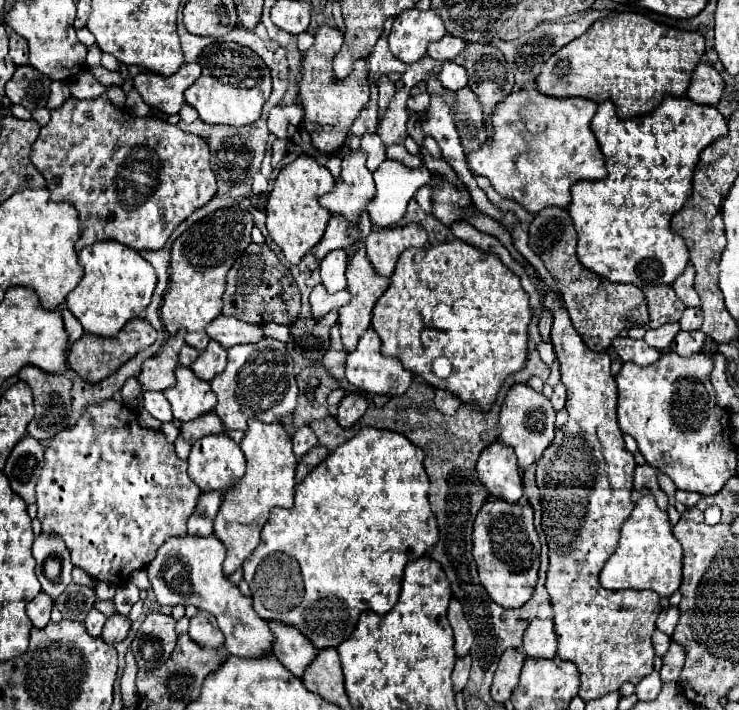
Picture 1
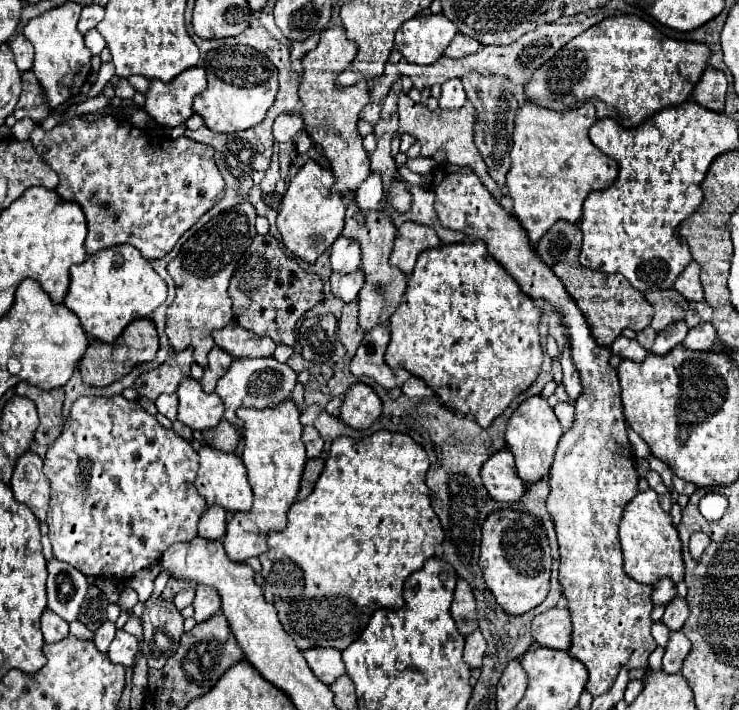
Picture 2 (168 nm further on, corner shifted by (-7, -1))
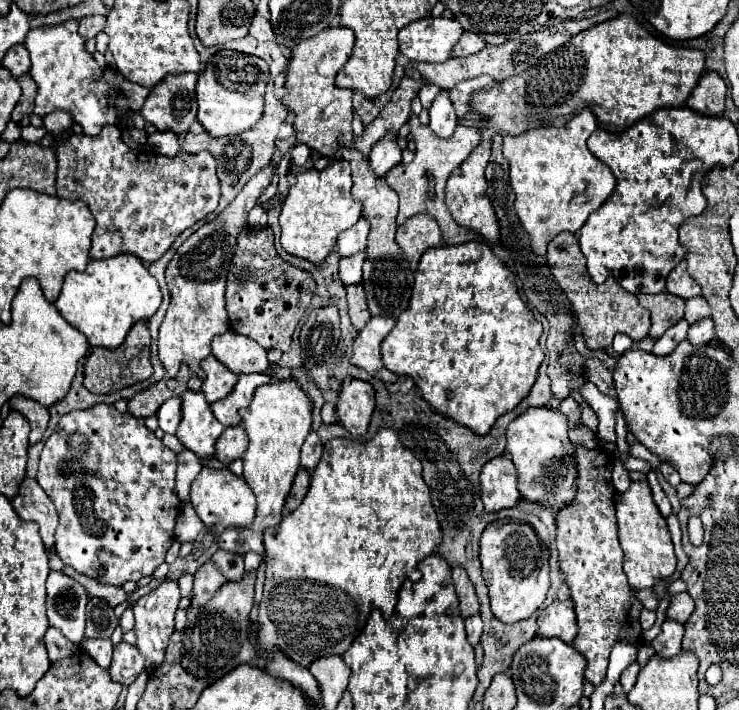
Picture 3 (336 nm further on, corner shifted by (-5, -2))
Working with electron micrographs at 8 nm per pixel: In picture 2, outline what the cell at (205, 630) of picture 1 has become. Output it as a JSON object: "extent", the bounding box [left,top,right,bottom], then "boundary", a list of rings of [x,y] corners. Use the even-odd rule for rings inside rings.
{"extent":[193,587,221,623],"boundary":[[[197,587],[193,601],[193,609],[195,609],[193,619],[197,623],[209,619],[213,613],[219,611],[219,607],[221,607],[221,597],[217,595],[217,591],[213,591],[213,587]]]}

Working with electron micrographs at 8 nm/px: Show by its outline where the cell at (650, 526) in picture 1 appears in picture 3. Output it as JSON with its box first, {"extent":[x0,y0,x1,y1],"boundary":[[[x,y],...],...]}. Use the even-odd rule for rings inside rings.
{"extent":[617,480,677,588],"boundary":[[[647,480],[633,482],[627,492],[617,496],[617,524],[619,542],[625,552],[623,570],[631,588],[651,588],[657,578],[669,578],[675,574],[677,556],[673,552],[673,542],[667,530],[667,522],[653,502]]]}

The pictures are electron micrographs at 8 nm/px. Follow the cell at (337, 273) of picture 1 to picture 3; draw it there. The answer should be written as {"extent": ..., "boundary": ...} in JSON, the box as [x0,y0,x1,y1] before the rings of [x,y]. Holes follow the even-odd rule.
{"extent":[337,218,369,258],"boundary":[[[359,218],[359,222],[355,226],[351,226],[351,230],[343,232],[337,238],[337,254],[341,258],[345,258],[345,256],[353,256],[353,254],[365,252],[367,234],[369,234],[369,224],[367,224],[367,220]]]}

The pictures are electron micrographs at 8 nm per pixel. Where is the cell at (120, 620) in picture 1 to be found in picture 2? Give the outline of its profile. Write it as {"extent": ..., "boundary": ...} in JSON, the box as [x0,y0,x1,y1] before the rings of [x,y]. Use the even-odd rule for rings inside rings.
{"extent":[107,629,137,669],"boundary":[[[119,629],[107,651],[107,657],[111,659],[111,663],[123,665],[125,669],[133,669],[135,655],[137,655],[137,639],[133,635],[125,633],[123,629]]]}

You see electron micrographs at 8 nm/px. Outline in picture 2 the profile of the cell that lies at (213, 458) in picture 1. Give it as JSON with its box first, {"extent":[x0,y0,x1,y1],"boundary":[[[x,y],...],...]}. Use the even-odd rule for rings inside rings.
{"extent":[195,445,253,513],"boundary":[[[205,445],[199,451],[199,473],[195,479],[195,487],[197,487],[199,495],[207,501],[209,507],[219,505],[229,513],[249,511],[253,507],[253,493],[251,493],[251,485],[247,479],[247,469],[245,469],[243,461],[233,453],[215,451],[213,447]]]}

